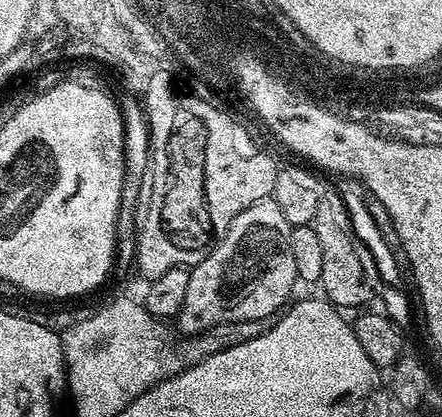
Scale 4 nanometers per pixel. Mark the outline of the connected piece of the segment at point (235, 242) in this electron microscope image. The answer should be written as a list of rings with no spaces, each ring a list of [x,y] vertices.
[[[264,200],[245,208],[229,224],[225,236],[201,260],[189,270],[189,288],[185,292],[185,304],[179,310],[177,323],[184,335],[201,334],[222,322],[252,322],[258,318],[271,318],[278,315],[288,305],[287,297],[297,286],[293,247],[290,246],[291,225],[281,216],[274,200]]]

